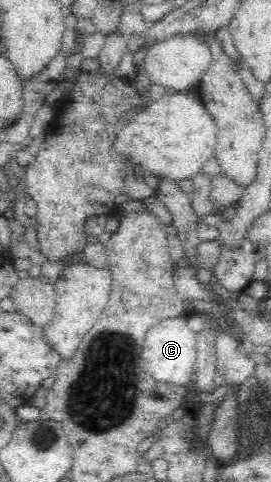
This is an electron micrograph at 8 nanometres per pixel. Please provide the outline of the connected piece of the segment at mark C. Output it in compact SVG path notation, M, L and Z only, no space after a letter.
M183 319L161 321L159 325L147 331L147 339L143 345L143 361L145 361L143 371L147 371L157 381L191 389L197 359L196 345L197 335Z

